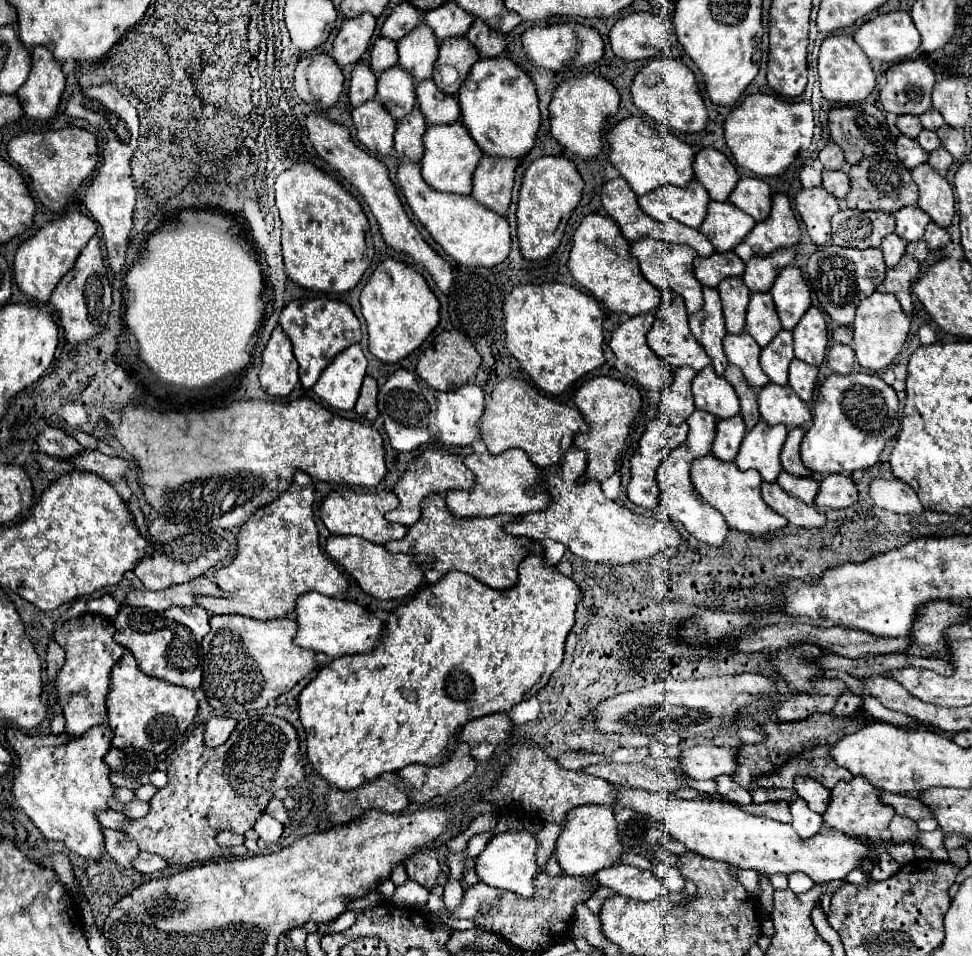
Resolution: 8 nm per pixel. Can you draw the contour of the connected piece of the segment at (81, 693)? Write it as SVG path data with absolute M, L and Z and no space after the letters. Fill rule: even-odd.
M91 612L59 624L53 634L57 644L65 648L65 666L57 676L57 700L63 706L63 714L67 718L65 730L69 736L83 736L91 726L107 722L105 698L111 682L111 668L125 652L113 640L113 634L113 620Z

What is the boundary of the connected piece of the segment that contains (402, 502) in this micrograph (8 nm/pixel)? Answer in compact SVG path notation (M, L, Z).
M429 448L425 450L421 456L417 456L415 460L411 460L411 464L407 466L405 474L399 478L399 482L395 484L393 492L399 498L399 506L391 512L385 514L385 518L389 522L397 522L403 526L411 526L419 520L421 516L421 500L429 494L445 494L447 490L471 490L475 484L475 476L473 472L463 464L463 460L451 452L447 452L445 448Z

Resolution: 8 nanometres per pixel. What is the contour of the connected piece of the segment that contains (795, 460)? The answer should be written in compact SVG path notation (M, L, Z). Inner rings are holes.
M805 428L789 430L783 450L781 450L781 466L783 466L783 470L787 470L789 474L795 474L795 476L813 476L813 472L807 470L799 458L799 444L801 444L803 436L805 436Z

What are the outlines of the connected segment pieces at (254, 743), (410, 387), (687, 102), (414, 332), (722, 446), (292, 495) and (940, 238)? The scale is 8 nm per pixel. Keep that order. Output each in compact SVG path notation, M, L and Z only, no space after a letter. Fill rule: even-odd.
M261 714L253 718L245 718L237 724L235 732L229 740L217 748L205 748L205 724L197 724L187 738L167 756L167 786L155 792L149 800L149 814L139 820L125 820L125 834L129 834L139 850L149 850L159 854L169 864L201 864L221 858L237 858L247 854L244 845L233 848L221 848L215 842L215 836L221 830L233 830L237 834L245 834L257 822L257 816L263 814L271 800L271 792L277 788L297 788L305 780L305 768L299 754L299 738L295 728L277 716Z
M399 368L381 386L377 408L385 420L391 446L397 452L411 452L431 440L443 442L445 446L471 446L481 440L477 424L485 410L485 394L477 384L439 392L427 386L415 372Z
M659 56L647 62L633 78L631 96L635 106L656 122L671 126L679 132L701 132L707 124L707 108L695 80L695 74L671 56Z
M393 258L383 260L361 290L361 312L365 316L369 350L381 362L399 362L409 356L439 324L439 300L431 292L427 280L415 266L397 262Z
M739 414L731 416L729 420L717 420L717 434L715 434L711 452L719 460L733 462L739 452L743 436L745 436L745 424Z
M297 470L293 484L275 502L259 508L253 518L241 524L237 532L237 552L233 562L213 572L215 584L223 592L229 592L229 596L197 598L195 604L205 608L209 616L243 614L257 620L273 620L289 616L295 610L297 596L305 592L313 590L327 596L345 592L347 578L319 548L319 534L313 522L313 498L315 488L311 476Z
M929 222L927 228L925 228L925 236L923 236L923 240L927 242L927 246L929 246L931 250L937 250L937 248L943 248L943 246L947 244L947 240L949 240L949 232L947 232L945 228L937 226L935 222Z

